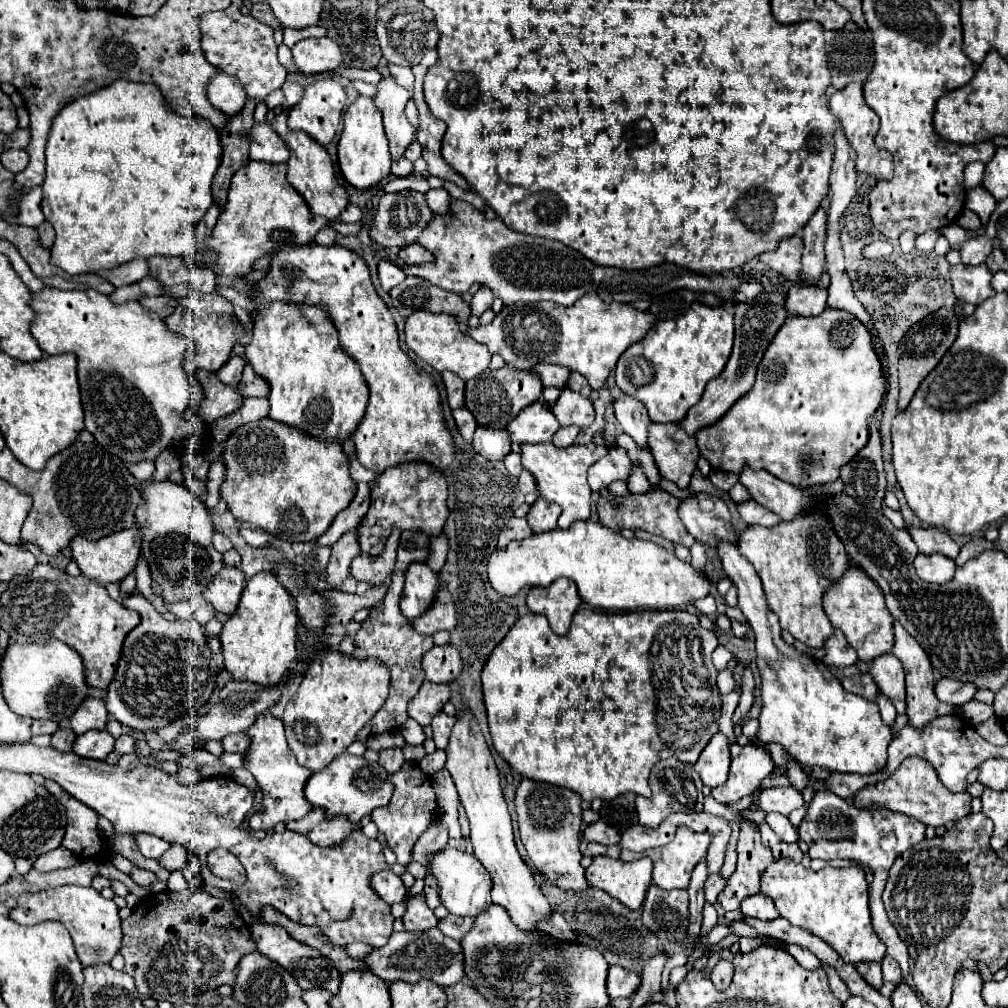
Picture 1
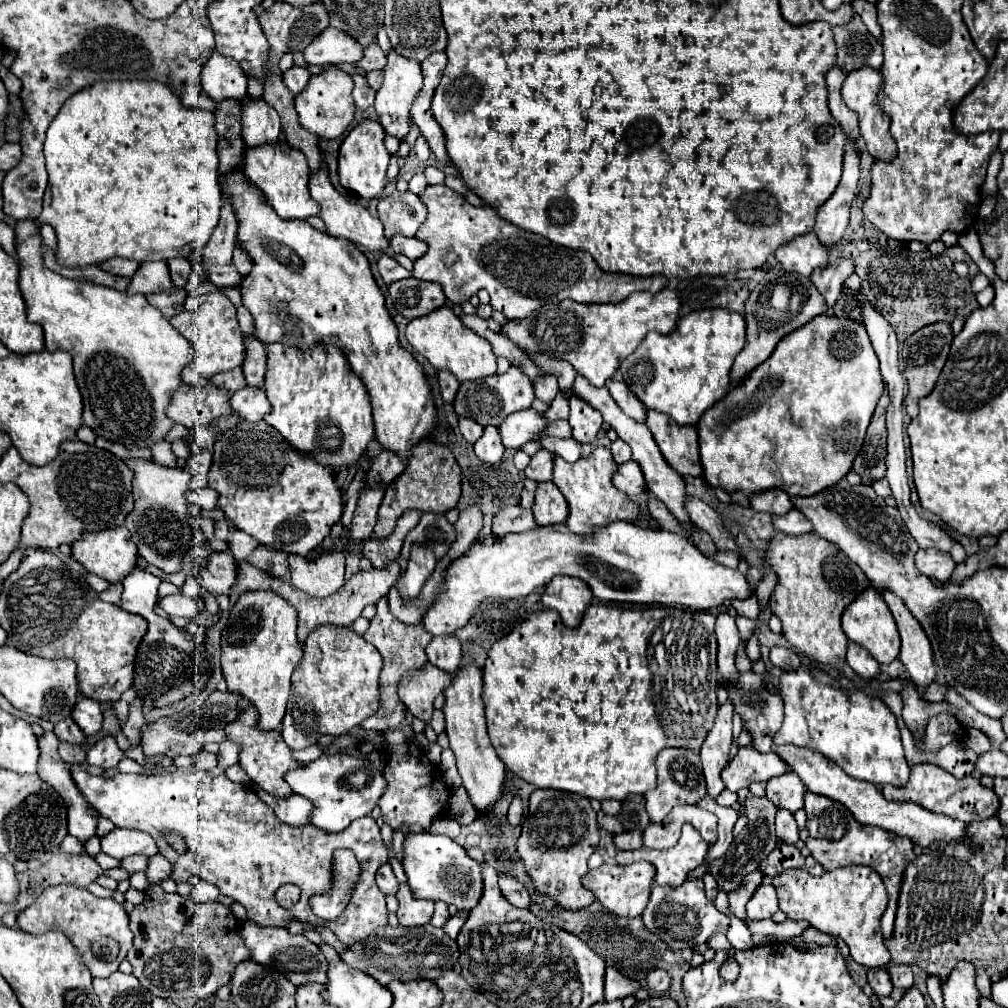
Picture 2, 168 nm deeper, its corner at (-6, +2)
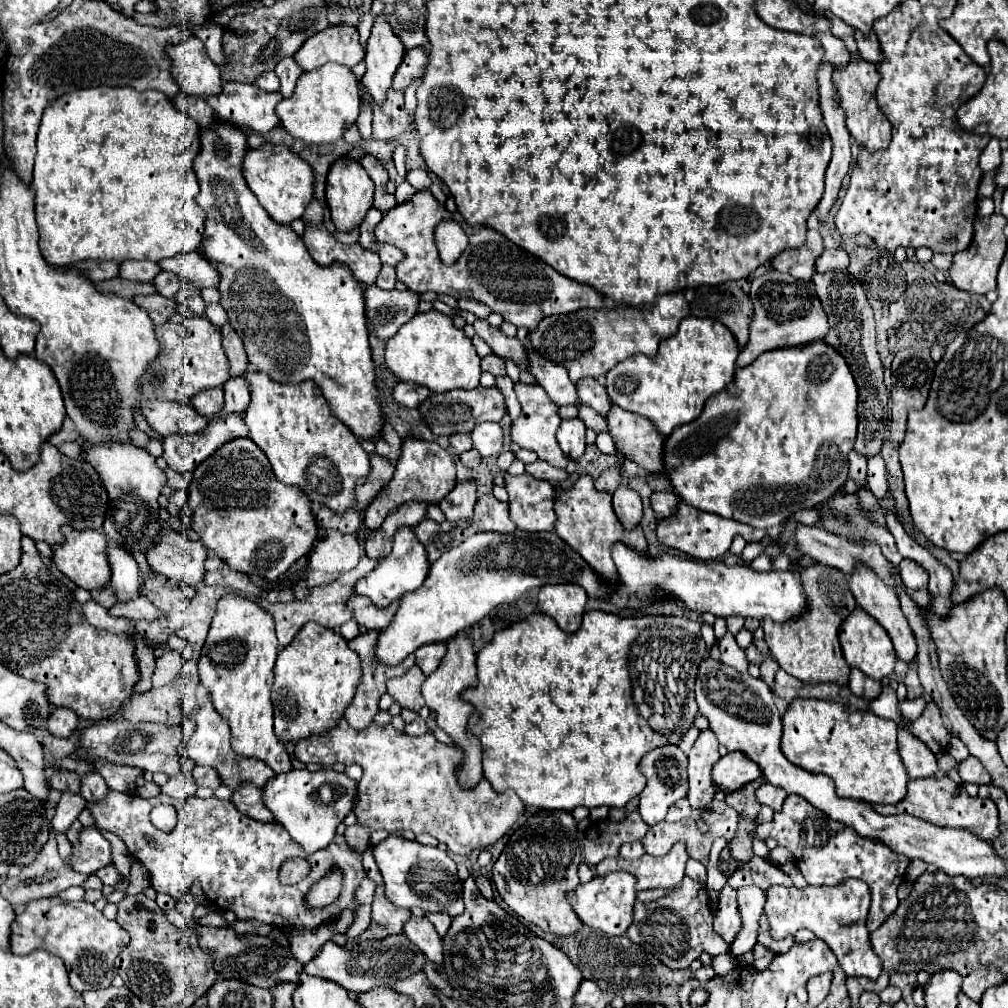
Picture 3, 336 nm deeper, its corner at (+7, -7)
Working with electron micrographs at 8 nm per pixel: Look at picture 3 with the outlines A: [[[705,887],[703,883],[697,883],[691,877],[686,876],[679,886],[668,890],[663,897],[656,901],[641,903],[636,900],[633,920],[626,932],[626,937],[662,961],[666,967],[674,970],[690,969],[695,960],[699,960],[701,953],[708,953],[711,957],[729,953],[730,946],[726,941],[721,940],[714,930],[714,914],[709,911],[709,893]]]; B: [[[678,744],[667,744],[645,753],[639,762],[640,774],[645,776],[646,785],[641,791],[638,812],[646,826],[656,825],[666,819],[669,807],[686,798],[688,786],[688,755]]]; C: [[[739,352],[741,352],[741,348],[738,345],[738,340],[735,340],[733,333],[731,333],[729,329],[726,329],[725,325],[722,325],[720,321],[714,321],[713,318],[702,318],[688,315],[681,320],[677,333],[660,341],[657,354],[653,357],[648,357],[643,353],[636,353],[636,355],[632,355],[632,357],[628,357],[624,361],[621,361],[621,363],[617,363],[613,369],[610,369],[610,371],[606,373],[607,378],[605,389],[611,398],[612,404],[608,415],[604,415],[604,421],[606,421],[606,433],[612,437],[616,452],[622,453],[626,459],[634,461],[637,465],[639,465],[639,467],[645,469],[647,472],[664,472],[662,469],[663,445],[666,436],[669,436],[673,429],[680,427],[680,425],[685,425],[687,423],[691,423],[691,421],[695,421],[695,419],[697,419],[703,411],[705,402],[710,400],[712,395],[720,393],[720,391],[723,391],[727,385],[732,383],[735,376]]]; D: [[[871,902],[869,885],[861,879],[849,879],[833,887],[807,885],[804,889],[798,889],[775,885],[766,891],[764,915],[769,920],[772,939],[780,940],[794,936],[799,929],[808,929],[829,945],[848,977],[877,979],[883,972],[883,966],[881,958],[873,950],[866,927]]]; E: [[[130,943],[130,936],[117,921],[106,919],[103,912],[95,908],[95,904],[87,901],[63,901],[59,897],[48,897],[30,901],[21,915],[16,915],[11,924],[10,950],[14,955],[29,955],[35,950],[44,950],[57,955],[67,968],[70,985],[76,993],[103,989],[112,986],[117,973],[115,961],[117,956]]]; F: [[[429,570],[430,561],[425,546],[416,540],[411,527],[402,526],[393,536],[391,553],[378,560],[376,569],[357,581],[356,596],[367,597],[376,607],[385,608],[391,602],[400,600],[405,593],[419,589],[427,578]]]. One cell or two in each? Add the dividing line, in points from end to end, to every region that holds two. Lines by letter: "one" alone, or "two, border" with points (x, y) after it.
A: one
B: one
C: two, border (612, 404), (617, 404), (624, 410), (645, 416), (665, 436)
D: one
E: one
F: one

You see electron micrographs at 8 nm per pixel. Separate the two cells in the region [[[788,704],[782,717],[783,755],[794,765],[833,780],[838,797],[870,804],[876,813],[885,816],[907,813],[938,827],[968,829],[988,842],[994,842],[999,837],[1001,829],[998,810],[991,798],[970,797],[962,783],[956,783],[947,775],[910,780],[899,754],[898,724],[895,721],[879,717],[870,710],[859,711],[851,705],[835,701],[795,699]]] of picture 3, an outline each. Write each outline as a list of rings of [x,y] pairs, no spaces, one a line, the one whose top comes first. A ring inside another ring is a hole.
[[[795,699],[782,717],[781,749],[783,755],[810,773],[822,774],[833,780],[835,793],[847,800],[865,804],[897,804],[906,797],[909,775],[899,754],[898,724],[879,717],[870,710],[859,711],[851,705],[820,699]]]
[[[934,776],[908,781],[905,798],[897,804],[875,804],[873,810],[885,816],[907,813],[932,825],[946,828],[968,829],[977,837],[988,842],[996,841],[1001,833],[998,810],[991,798],[970,797],[962,783],[955,782],[949,776]]]

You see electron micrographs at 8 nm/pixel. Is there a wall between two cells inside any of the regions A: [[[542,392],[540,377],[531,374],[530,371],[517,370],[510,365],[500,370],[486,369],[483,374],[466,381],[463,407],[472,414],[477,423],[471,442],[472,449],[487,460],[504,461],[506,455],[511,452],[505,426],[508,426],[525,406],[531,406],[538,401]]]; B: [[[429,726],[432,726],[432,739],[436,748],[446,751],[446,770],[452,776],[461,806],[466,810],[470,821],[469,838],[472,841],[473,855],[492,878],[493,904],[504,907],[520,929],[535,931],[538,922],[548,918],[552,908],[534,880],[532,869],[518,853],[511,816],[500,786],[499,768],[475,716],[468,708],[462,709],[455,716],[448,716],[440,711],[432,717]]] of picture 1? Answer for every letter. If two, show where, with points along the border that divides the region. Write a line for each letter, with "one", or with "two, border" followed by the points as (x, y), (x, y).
A: two, border (477, 425), (491, 427), (504, 429)
B: two, border (455, 716), (449, 733), (445, 749)

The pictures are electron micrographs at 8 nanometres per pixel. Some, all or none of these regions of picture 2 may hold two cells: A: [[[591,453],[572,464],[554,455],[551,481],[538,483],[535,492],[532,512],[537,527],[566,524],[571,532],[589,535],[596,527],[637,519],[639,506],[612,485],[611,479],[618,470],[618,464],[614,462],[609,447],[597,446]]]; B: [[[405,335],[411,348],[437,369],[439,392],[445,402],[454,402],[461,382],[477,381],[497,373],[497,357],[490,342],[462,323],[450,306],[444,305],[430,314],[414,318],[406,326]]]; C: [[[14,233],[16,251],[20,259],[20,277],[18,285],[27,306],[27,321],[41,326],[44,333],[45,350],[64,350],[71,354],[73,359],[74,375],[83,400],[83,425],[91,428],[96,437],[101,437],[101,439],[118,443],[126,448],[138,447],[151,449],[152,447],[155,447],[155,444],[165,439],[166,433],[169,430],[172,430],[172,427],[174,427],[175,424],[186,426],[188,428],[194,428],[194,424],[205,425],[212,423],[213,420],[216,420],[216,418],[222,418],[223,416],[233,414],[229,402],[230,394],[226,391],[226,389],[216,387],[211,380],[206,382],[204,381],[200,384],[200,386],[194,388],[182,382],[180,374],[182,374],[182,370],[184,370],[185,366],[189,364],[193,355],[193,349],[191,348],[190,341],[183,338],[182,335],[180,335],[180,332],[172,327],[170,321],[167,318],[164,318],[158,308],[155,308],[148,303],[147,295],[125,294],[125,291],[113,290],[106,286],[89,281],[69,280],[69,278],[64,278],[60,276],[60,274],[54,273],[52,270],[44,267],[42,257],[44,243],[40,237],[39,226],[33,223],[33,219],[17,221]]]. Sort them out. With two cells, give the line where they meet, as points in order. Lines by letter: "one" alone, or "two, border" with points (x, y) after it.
A: two, border (551, 480), (568, 506), (565, 523)
B: two, border (437, 371), (446, 369), (460, 382)
C: two, border (183, 383), (171, 395), (171, 400), (165, 410), (165, 413), (175, 423)

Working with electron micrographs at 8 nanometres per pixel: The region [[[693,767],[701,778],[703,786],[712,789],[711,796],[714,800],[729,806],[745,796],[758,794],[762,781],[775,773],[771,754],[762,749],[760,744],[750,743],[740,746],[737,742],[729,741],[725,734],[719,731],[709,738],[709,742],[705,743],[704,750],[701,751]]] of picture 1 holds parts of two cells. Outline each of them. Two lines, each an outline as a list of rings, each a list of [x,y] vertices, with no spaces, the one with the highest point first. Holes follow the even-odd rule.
[[[717,731],[705,743],[704,750],[693,765],[703,786],[714,789],[726,782],[731,764],[729,739]]]
[[[729,741],[731,764],[724,784],[712,789],[711,796],[719,803],[733,805],[734,802],[758,794],[762,781],[775,773],[771,754],[753,743],[740,746]]]

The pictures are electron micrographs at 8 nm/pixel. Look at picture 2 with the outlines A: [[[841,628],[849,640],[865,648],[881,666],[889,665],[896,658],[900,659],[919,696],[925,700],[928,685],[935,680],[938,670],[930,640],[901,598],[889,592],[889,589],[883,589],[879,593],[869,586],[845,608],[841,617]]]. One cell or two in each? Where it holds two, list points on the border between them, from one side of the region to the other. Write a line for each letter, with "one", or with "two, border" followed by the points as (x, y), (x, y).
A: two, border (881, 593), (880, 595), (891, 612), (899, 635), (900, 647), (897, 657)

